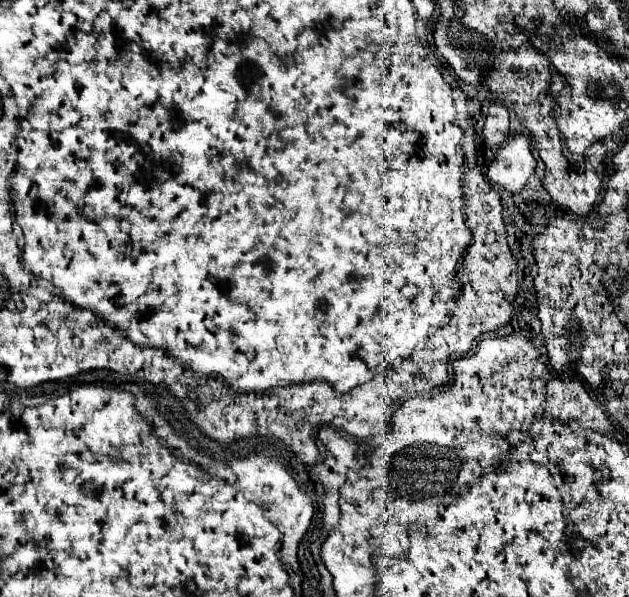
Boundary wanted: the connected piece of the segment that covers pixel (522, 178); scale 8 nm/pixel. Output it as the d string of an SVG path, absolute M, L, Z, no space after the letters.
M523 133L507 139L507 143L495 153L493 161L487 167L487 179L493 185L507 189L509 193L519 193L527 179L535 171L535 157L529 149L531 139Z

